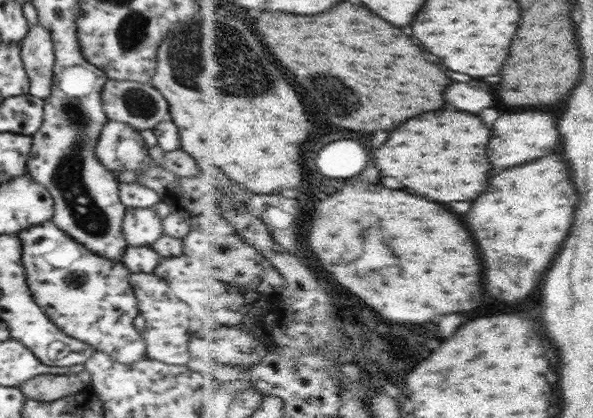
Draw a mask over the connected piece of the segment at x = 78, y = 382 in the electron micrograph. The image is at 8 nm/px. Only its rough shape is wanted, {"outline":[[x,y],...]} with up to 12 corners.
{"outline":[[39,375],[22,382],[26,399],[53,402],[92,384],[77,376]]}

